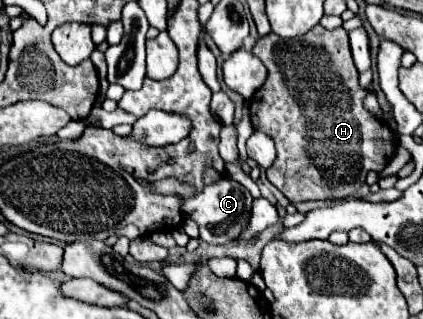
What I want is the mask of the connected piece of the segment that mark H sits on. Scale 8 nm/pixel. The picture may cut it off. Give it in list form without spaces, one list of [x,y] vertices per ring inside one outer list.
[[[315,25],[299,39],[281,39],[279,35],[269,33],[255,43],[253,53],[263,61],[269,75],[251,99],[251,123],[253,129],[275,141],[277,159],[267,169],[267,179],[291,203],[313,199],[347,199],[361,187],[361,183],[365,183],[365,173],[381,171],[395,155],[397,137],[391,135],[391,127],[363,107],[367,93],[359,85],[359,73],[355,69],[349,37],[343,27],[327,31],[323,25]]]

